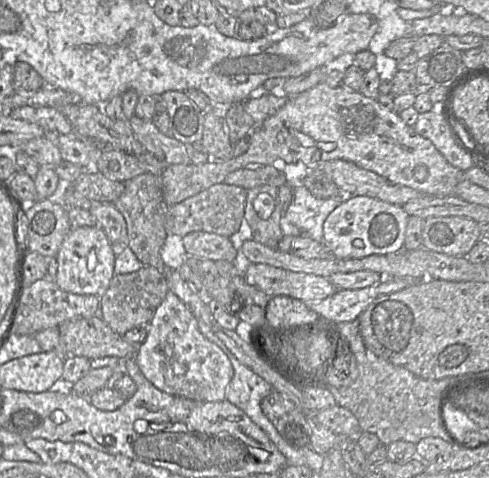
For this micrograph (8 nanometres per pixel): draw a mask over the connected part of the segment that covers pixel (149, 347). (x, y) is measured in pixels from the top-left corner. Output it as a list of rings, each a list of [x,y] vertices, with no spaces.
[[[168,292],[148,324],[146,339],[137,346],[136,362],[145,376],[159,390],[196,401],[222,401],[234,369],[224,351],[209,341],[199,329],[198,320],[189,308],[172,292]]]

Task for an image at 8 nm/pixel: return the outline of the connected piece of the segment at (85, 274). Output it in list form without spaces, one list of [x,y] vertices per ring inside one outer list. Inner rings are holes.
[[[99,226],[72,228],[55,257],[58,264],[55,283],[65,292],[101,297],[115,275],[116,254],[113,245]]]

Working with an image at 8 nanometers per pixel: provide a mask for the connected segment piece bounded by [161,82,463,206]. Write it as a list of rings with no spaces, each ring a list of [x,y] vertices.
[[[324,82],[296,95],[287,95],[288,100],[274,115],[250,132],[251,142],[248,150],[235,158],[226,161],[209,160],[203,164],[165,165],[161,173],[162,196],[166,206],[171,206],[190,198],[209,187],[223,183],[227,175],[237,169],[272,165],[277,160],[287,163],[303,162],[309,169],[319,167],[320,162],[346,160],[357,166],[406,187],[419,191],[423,195],[453,195],[463,171],[447,162],[433,143],[417,134],[395,112],[382,107],[379,102],[367,98],[359,91],[340,85],[329,87]]]

